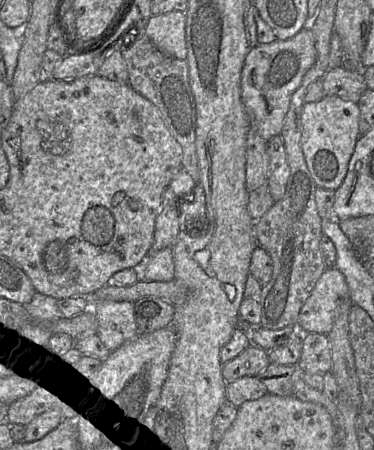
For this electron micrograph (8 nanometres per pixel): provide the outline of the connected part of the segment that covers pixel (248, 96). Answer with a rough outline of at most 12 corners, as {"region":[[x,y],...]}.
{"region":[[308,26],[258,44],[241,72],[250,126],[280,135],[291,96],[315,60]]}

